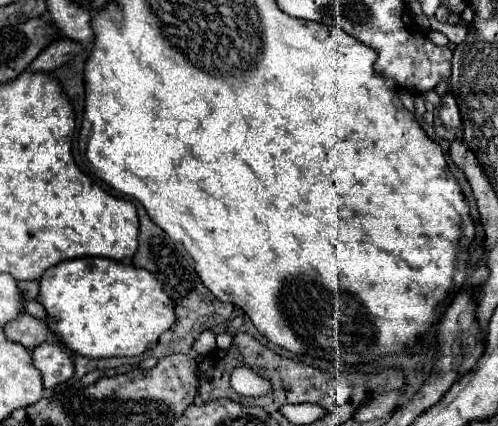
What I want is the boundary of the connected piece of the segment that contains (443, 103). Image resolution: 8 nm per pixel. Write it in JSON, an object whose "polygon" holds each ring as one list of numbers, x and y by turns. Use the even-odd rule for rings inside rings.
{"polygon":[[450,93,440,97,438,113,440,113,440,119,446,127,460,127,460,123,462,123,460,121,460,111,458,111,458,105,456,105,456,101]]}

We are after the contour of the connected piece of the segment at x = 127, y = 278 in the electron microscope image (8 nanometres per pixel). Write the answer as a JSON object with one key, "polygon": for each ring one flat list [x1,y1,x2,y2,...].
{"polygon":[[106,257,68,259,50,267,40,279,40,303,48,311,48,329,58,335,70,351,90,359,142,355,146,349,156,345,158,337,176,321,174,301,150,271]]}

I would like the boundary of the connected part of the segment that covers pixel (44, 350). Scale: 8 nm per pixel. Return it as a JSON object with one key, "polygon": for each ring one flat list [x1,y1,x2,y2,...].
{"polygon":[[42,343,32,351,32,363,42,373,46,389,68,381,74,375,70,353,60,343]]}

